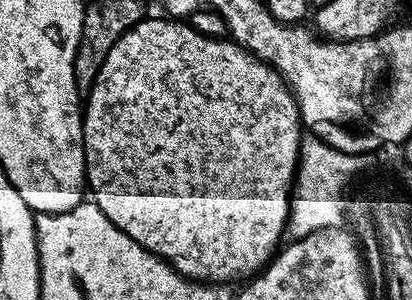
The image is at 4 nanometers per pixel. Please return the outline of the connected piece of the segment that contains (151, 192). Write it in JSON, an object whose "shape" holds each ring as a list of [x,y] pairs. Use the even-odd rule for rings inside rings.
{"shape":[[[163,16],[139,21],[110,47],[106,63],[86,95],[86,185],[96,192],[94,204],[130,239],[146,247],[155,257],[163,257],[172,268],[191,281],[201,283],[232,283],[235,277],[251,278],[272,260],[281,244],[288,224],[290,194],[300,159],[302,122],[296,96],[284,77],[260,61],[249,49],[231,39],[204,37],[190,23]]]}

